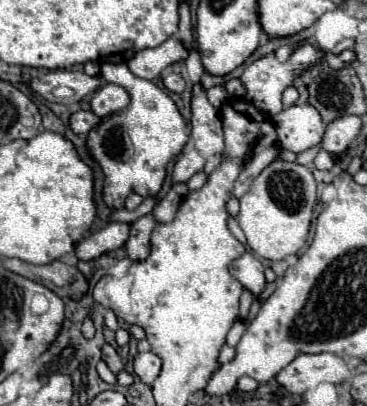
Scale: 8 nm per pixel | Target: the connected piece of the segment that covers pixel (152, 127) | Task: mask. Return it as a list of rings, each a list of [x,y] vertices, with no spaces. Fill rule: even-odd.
[[[103,62],[99,66],[105,82],[123,86],[131,96],[131,102],[125,110],[107,116],[87,136],[87,148],[105,172],[105,202],[107,206],[119,210],[123,208],[125,198],[131,192],[137,192],[139,196],[147,198],[155,196],[161,190],[161,184],[167,176],[167,164],[181,154],[191,130],[187,128],[169,94],[161,90],[155,82],[135,76],[127,68],[127,64]]]

